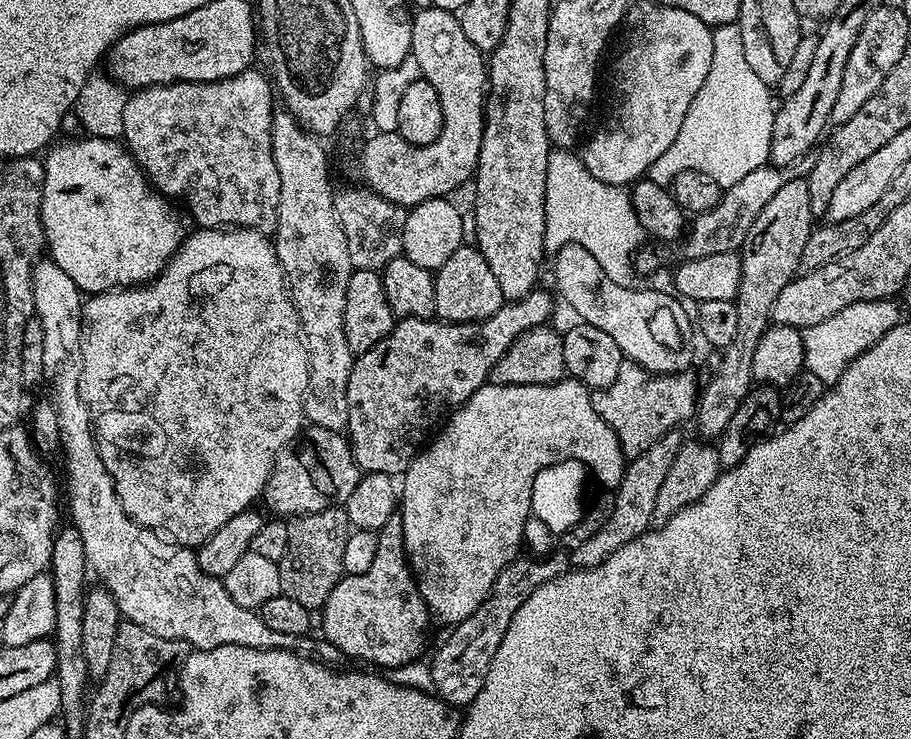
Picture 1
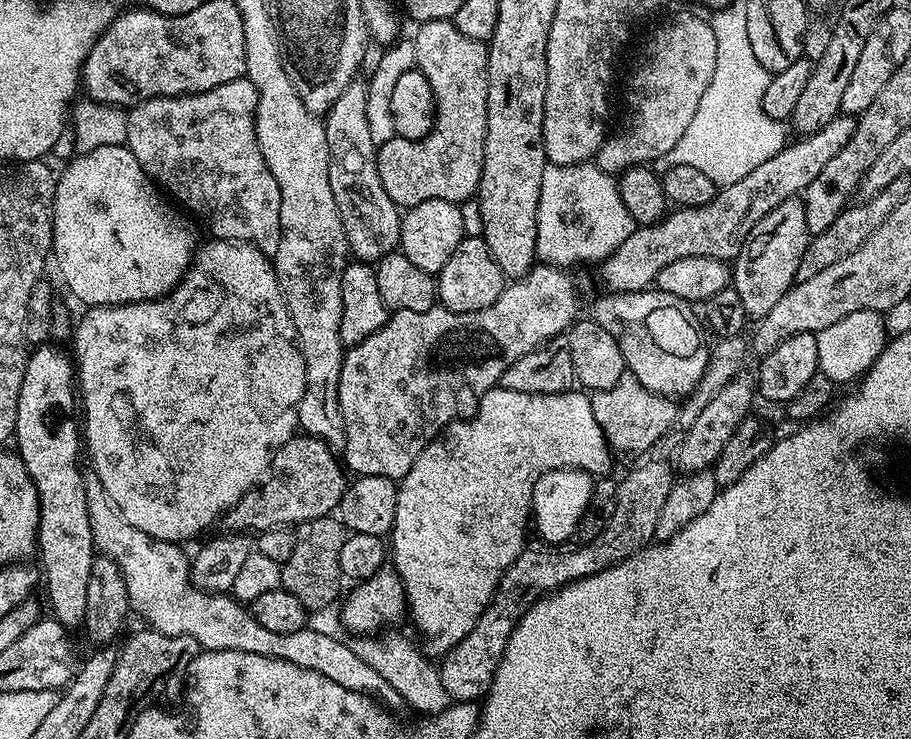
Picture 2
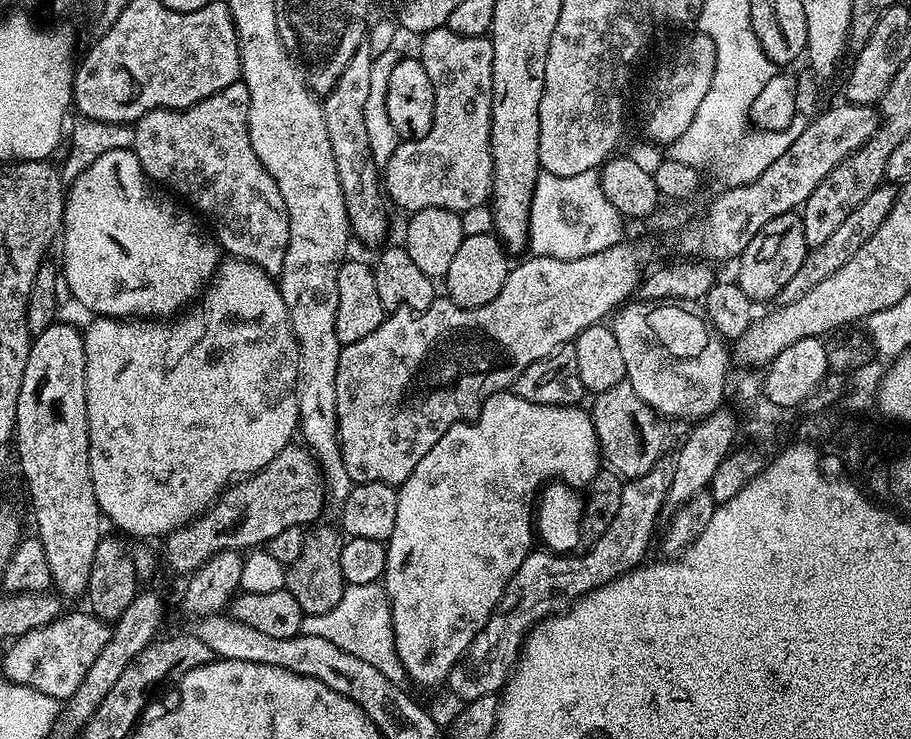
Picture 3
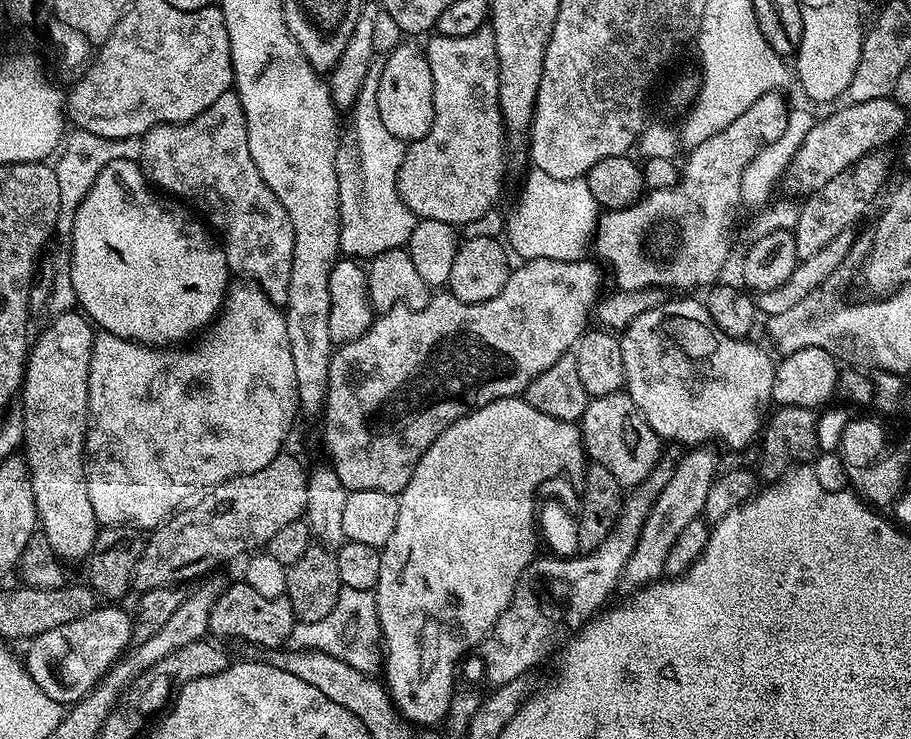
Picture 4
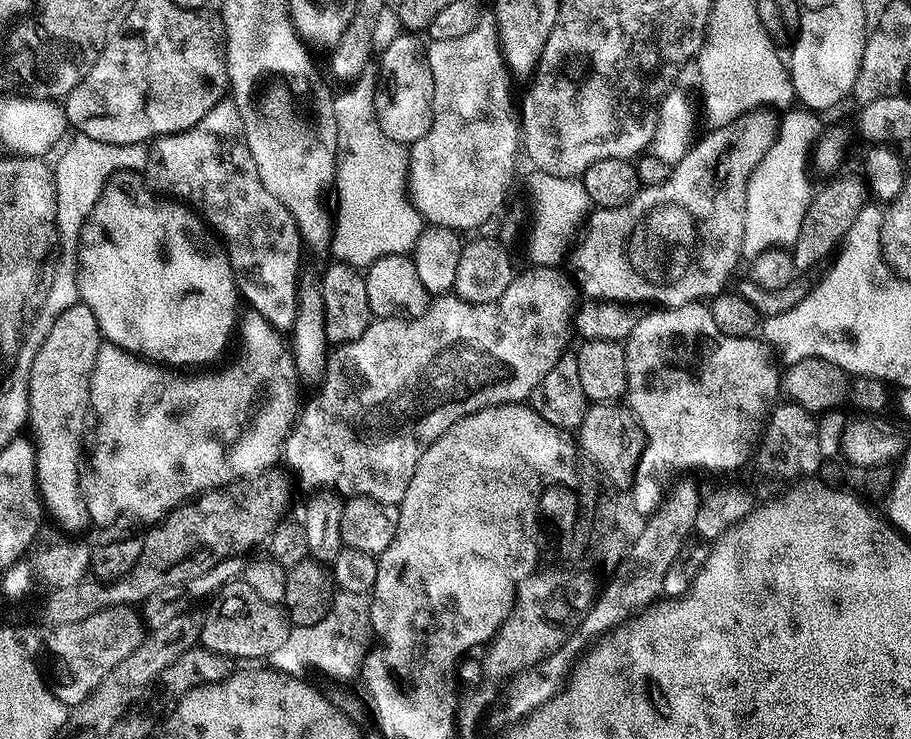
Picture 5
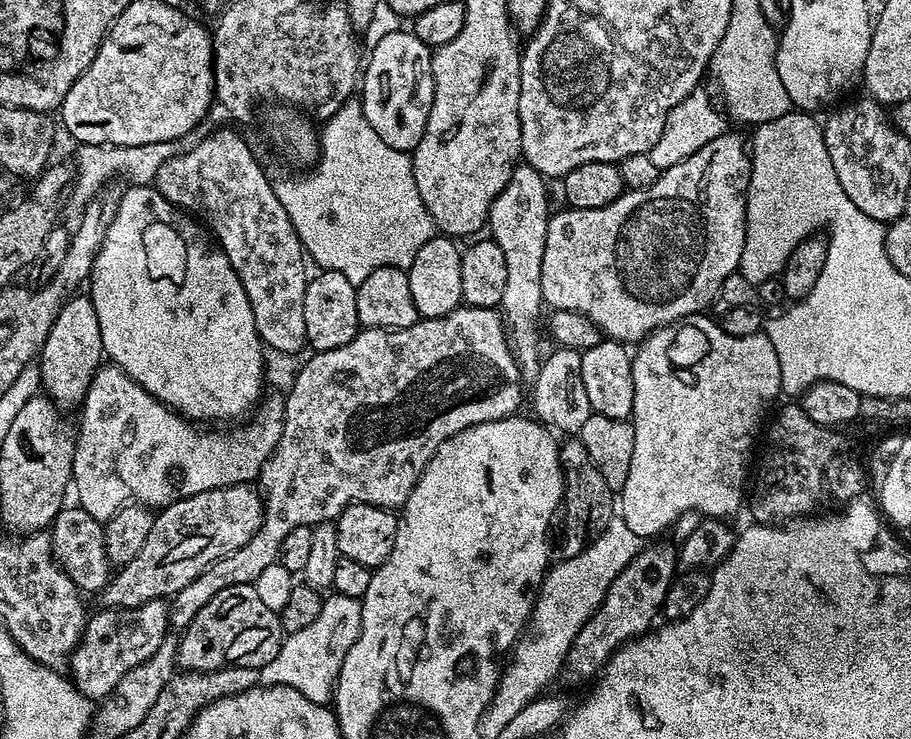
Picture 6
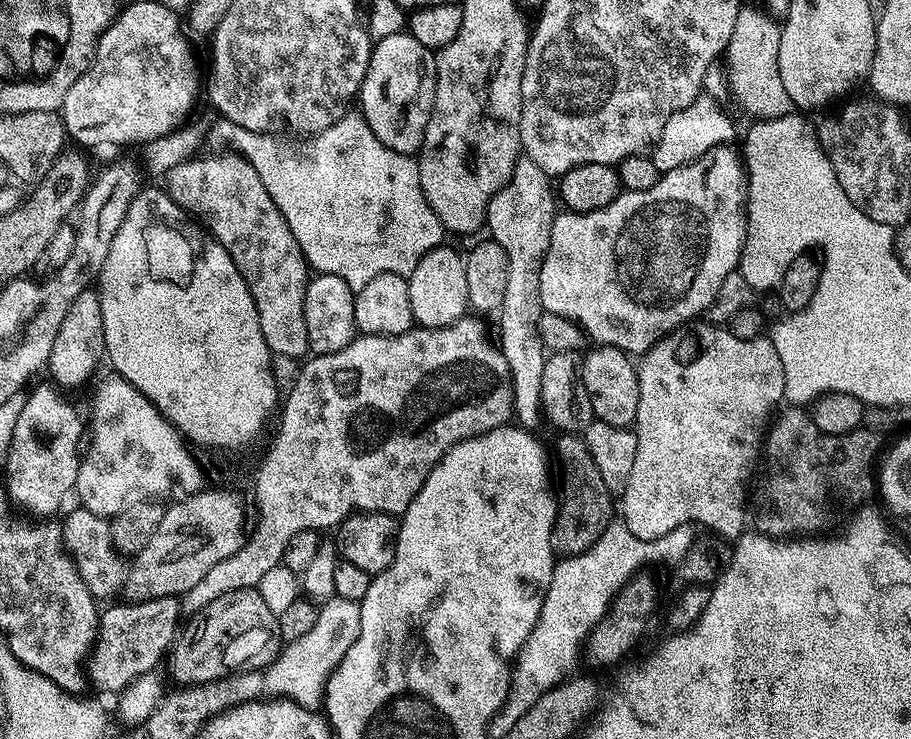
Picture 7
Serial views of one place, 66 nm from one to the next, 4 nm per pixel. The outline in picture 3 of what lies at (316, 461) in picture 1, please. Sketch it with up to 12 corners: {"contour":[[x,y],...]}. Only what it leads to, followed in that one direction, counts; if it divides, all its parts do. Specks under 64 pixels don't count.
{"contour":[[293,442],[163,537],[164,564],[197,572],[315,525],[324,476]]}

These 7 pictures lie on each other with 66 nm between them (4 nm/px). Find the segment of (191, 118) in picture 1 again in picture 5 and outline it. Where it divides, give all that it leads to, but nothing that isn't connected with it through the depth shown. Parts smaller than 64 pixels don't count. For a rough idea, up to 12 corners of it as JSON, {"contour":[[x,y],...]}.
{"contour":[[225,98],[157,136],[143,179],[228,250],[243,303],[281,334],[300,231],[262,186]]}

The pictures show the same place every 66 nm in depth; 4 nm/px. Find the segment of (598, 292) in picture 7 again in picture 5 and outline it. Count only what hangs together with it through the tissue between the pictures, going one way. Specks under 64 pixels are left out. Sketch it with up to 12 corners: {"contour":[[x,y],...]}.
{"contour":[[772,110],[713,127],[641,187],[636,248],[676,256],[676,308],[725,291]]}

